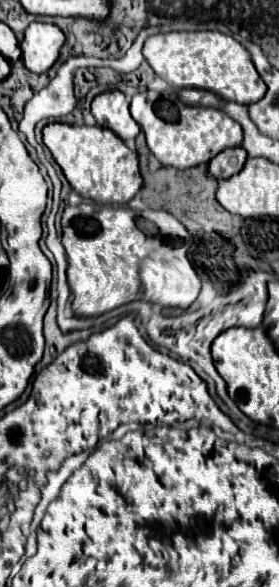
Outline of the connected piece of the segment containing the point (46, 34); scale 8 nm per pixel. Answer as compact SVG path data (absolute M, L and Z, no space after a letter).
M32 23L20 41L22 51L20 59L28 71L40 75L54 65L62 45L64 45L64 33L58 27Z

